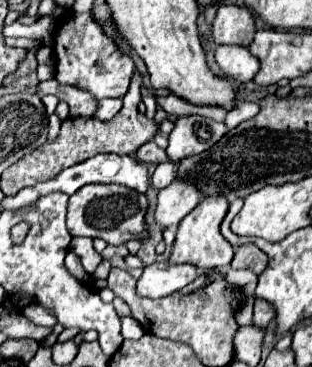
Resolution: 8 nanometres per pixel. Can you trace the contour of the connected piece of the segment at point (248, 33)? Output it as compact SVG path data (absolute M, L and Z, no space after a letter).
M221 5L213 23L213 39L217 45L249 47L255 37L255 19L247 7Z

